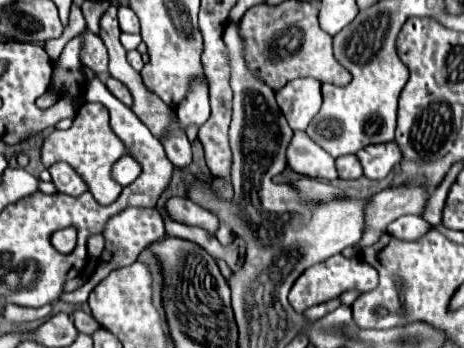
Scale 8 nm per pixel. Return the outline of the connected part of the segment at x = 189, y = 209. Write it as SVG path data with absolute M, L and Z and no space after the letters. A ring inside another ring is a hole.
M170 198L166 200L166 212L170 214L172 220L186 224L186 226L198 226L204 228L210 236L216 236L216 230L220 226L218 218L200 206L184 200L184 198Z

